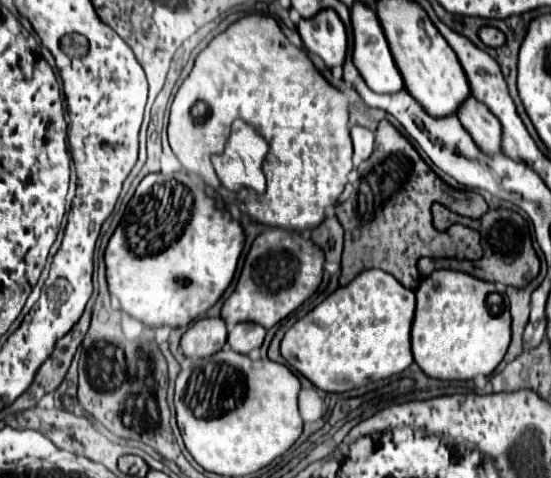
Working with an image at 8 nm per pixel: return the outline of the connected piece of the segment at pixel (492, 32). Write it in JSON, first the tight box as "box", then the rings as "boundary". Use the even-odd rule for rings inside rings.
{"box":[480,27,506,47],"boundary":[[[482,27],[480,29],[480,39],[488,47],[502,47],[506,43],[506,35],[500,29],[496,29],[496,27]]]}

